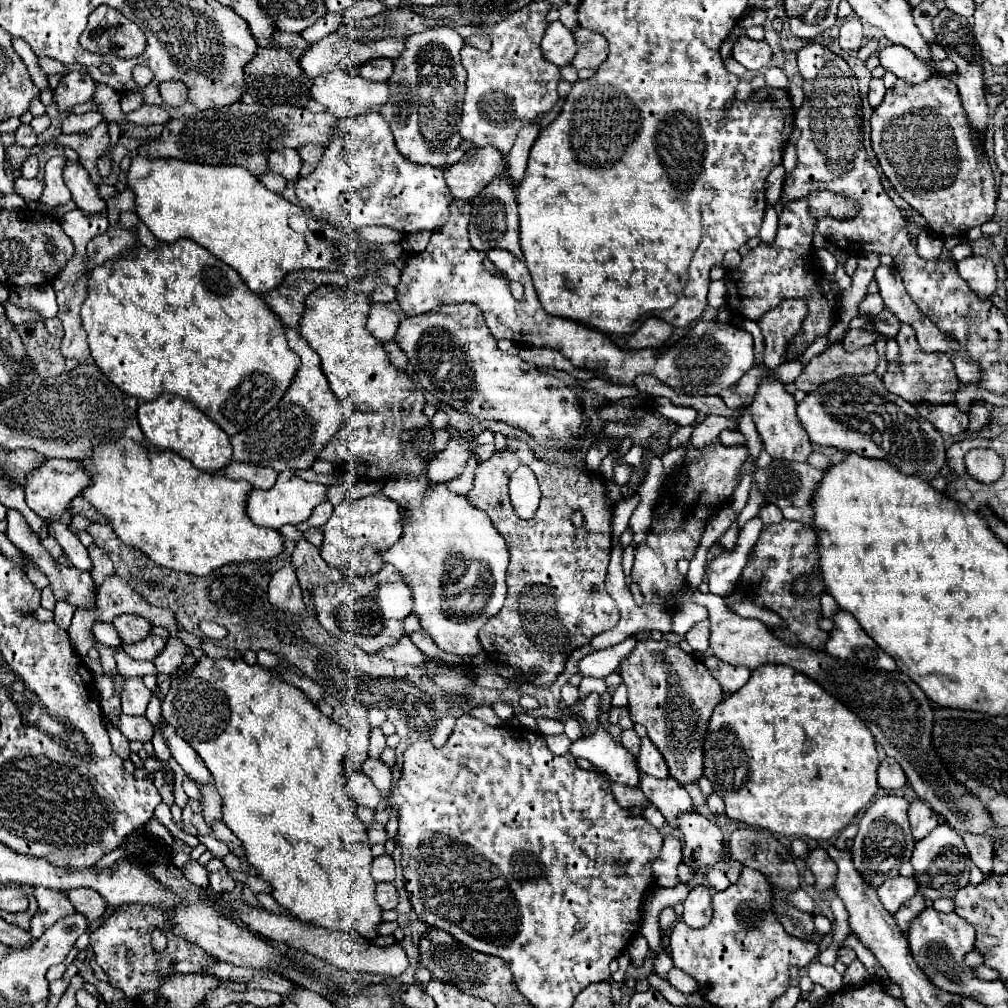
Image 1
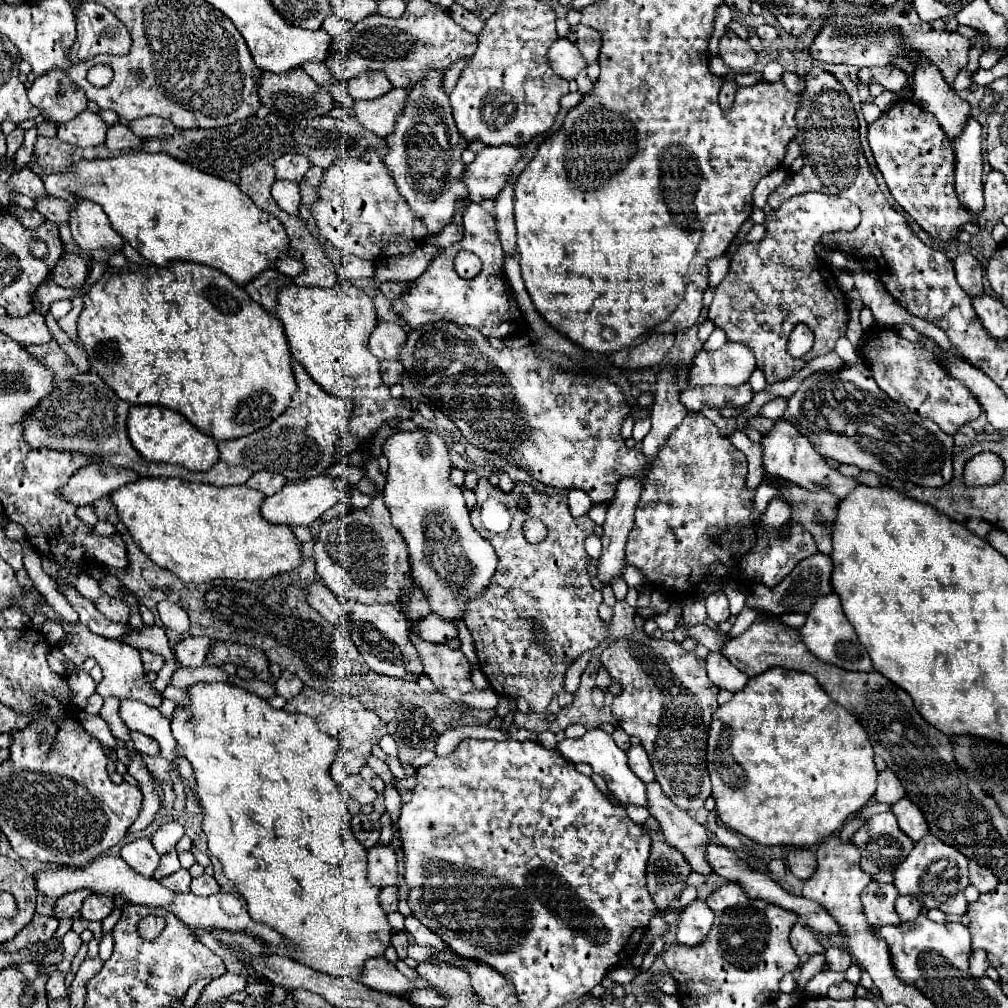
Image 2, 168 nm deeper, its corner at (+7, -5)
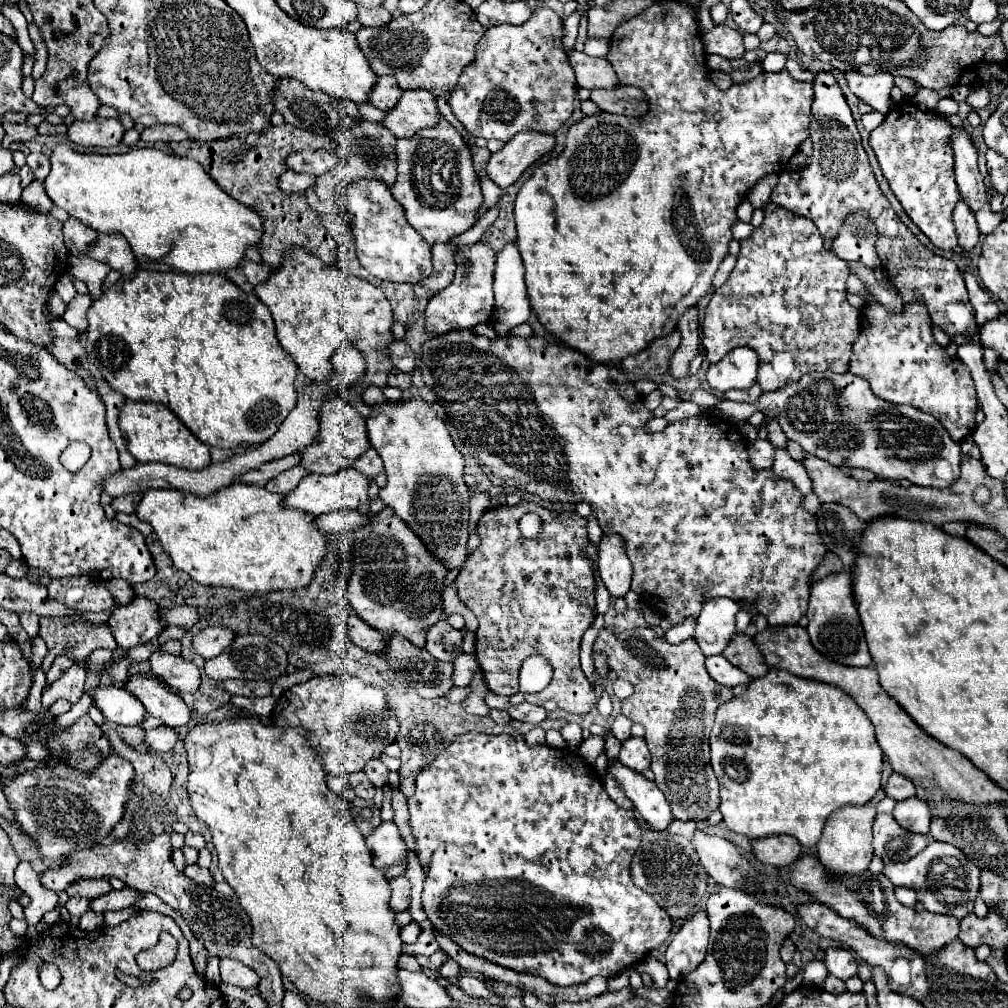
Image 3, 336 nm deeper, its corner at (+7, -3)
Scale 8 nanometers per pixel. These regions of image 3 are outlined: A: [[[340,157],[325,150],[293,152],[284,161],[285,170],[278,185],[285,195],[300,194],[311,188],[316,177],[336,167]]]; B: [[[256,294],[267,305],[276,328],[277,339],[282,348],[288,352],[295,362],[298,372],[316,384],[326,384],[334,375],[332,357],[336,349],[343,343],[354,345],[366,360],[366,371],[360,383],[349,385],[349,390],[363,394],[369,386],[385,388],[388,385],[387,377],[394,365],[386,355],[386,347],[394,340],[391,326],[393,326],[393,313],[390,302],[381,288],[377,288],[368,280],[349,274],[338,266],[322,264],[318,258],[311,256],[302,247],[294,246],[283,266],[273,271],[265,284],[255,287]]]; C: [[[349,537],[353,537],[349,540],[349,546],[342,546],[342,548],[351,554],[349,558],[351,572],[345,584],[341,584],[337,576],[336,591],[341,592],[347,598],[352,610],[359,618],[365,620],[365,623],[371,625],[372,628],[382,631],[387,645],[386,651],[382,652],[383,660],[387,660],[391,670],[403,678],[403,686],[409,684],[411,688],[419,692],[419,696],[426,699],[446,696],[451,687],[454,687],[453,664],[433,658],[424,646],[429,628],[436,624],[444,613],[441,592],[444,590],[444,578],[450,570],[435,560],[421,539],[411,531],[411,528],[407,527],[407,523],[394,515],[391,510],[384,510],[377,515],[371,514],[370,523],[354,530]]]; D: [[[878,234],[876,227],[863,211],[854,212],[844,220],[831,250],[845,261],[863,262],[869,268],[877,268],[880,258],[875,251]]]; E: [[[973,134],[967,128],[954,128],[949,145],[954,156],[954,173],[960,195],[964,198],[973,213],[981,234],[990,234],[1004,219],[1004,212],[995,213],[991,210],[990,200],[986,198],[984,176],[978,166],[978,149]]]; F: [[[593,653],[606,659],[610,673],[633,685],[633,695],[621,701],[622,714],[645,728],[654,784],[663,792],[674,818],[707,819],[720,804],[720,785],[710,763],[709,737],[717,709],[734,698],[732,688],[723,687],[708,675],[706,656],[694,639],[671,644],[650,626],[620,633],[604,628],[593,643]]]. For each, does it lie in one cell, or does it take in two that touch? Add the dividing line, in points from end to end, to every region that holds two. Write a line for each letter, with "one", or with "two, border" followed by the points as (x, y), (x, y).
A: two, border (285, 170), (290, 169), (295, 172), (308, 173), (315, 177)
B: one
C: two, border (383, 634), (393, 630), (406, 637), (418, 647), (423, 647)
D: one
E: one
F: one

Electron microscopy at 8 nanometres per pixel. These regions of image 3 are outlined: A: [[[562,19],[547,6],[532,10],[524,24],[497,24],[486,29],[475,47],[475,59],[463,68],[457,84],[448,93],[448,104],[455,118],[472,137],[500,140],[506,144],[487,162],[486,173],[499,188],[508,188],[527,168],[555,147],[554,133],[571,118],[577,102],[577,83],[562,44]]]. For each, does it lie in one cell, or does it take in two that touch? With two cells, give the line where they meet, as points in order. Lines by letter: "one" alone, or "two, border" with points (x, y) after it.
A: two, border (553, 134), (526, 130), (516, 133), (506, 143)

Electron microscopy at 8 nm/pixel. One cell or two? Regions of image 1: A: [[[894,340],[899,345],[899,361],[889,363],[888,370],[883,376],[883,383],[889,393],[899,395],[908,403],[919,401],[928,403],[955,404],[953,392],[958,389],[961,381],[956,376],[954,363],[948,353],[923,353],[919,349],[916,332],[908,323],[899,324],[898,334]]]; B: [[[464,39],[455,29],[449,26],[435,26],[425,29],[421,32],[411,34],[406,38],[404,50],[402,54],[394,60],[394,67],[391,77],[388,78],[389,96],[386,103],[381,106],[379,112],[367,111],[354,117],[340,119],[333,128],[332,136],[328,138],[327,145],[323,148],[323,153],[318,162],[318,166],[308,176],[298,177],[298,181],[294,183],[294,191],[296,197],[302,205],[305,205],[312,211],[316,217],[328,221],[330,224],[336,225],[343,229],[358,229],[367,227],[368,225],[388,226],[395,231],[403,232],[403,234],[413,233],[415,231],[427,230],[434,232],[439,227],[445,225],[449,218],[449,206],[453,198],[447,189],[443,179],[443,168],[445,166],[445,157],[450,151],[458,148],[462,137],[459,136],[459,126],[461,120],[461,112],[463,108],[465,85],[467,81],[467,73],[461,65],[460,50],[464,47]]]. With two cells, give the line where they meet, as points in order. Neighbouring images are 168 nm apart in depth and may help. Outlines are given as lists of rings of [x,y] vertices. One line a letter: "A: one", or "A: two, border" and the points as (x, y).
A: one
B: two, border (379, 112), (391, 131), (395, 147), (400, 152), (416, 163), (431, 163), (442, 168)

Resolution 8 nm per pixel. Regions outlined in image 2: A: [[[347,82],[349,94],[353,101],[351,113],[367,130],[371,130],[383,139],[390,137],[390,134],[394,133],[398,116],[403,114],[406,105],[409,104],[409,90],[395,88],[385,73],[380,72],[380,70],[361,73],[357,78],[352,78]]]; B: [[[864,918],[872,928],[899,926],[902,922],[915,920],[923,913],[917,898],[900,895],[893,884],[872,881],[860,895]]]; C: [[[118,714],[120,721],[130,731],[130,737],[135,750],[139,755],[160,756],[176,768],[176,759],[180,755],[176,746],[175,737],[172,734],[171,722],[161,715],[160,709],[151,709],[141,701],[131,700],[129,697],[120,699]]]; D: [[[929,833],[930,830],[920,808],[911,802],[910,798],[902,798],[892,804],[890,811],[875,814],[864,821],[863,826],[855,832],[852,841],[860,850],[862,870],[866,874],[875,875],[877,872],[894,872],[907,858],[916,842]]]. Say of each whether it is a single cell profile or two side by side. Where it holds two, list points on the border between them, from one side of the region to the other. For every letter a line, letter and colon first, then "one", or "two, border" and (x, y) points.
A: two, border (393, 86), (381, 97), (373, 100), (355, 100), (353, 102)
B: two, border (900, 895), (894, 901), (894, 910), (902, 921)
C: two, border (130, 731), (134, 730), (152, 737), (158, 743), (160, 753)
D: two, border (890, 810), (896, 819), (897, 825), (915, 842)

